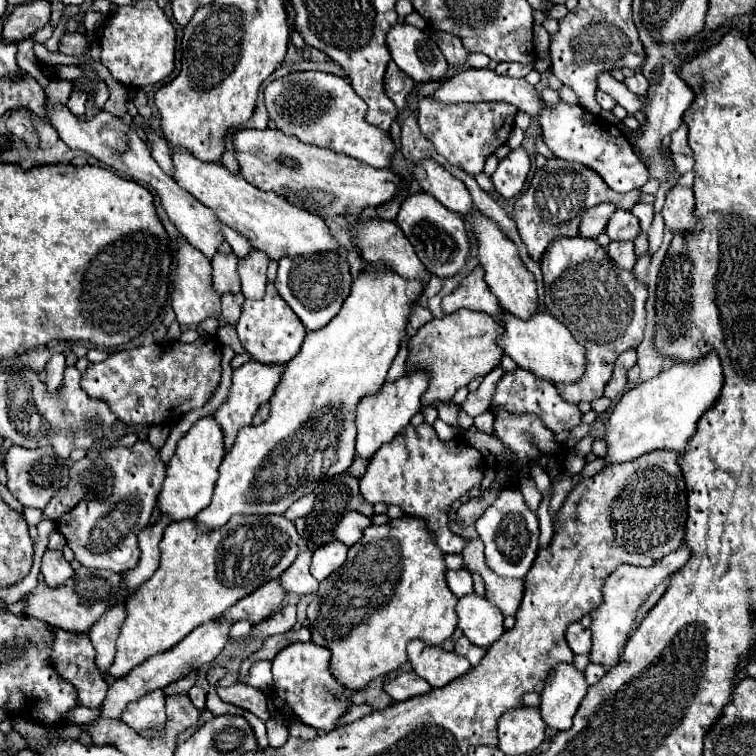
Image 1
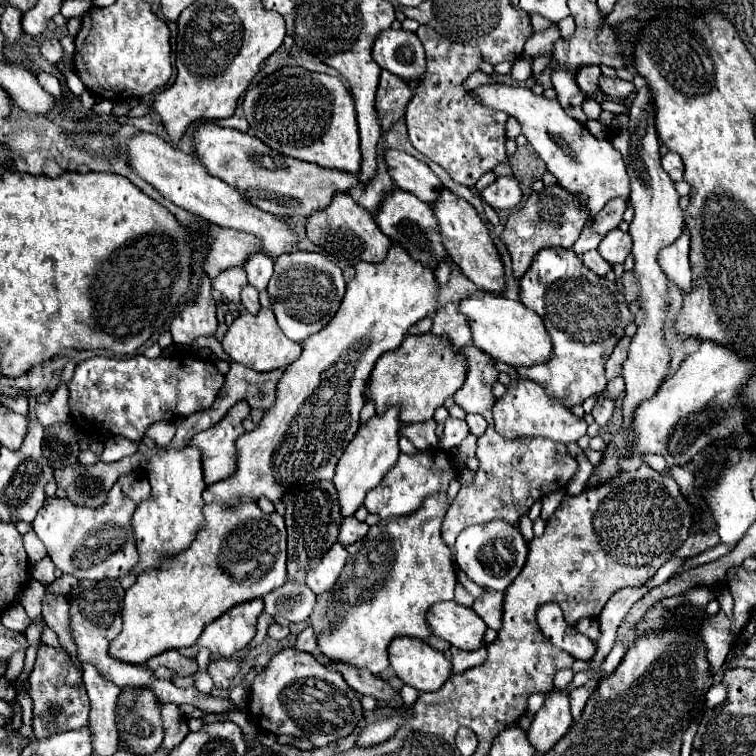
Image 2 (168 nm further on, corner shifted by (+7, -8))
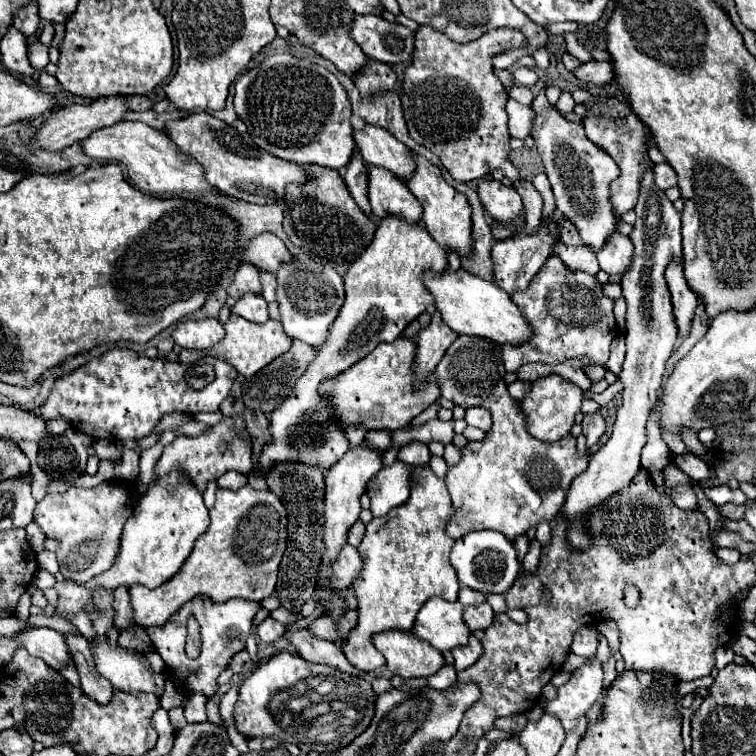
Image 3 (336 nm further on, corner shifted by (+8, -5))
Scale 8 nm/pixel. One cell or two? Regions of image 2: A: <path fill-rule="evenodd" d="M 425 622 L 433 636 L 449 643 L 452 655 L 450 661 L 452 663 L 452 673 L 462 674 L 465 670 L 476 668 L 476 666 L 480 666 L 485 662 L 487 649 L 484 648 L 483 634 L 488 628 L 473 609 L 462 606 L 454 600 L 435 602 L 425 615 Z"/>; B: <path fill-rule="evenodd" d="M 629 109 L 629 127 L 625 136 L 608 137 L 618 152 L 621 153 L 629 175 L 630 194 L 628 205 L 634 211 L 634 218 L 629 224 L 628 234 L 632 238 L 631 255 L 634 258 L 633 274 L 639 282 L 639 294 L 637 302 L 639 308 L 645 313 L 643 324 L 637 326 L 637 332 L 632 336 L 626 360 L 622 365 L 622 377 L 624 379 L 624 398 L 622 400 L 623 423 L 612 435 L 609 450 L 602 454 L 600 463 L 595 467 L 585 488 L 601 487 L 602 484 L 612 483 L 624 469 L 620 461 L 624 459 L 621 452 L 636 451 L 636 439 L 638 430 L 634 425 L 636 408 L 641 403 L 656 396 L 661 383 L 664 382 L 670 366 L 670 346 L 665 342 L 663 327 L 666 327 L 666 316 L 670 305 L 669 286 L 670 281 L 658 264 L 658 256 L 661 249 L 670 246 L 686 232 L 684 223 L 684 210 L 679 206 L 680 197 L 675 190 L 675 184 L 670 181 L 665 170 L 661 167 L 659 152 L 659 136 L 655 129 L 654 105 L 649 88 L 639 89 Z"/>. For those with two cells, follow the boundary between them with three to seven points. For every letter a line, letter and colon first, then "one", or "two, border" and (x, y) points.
A: two, border (450, 645), (468, 650), (483, 646)
B: one

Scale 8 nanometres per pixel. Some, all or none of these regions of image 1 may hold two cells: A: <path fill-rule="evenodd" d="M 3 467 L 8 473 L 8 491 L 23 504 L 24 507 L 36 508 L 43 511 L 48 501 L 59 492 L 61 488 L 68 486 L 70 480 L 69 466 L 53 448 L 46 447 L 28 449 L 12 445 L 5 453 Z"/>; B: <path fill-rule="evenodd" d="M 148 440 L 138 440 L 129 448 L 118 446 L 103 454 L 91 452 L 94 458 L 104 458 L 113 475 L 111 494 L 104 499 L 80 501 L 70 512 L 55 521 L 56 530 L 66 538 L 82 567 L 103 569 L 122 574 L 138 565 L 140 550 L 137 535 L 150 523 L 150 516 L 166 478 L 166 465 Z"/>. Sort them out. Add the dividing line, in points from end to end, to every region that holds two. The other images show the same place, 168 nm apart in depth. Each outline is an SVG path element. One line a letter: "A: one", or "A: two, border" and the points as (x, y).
A: one
B: one

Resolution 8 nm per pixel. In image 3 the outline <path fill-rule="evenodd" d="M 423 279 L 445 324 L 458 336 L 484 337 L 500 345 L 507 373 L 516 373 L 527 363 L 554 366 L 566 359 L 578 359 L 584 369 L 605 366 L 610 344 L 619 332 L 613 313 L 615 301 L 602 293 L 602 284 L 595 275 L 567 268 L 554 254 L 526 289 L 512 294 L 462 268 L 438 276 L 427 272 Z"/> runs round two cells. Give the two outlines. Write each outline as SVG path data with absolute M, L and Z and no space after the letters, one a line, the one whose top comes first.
M554 254L548 257L526 289L510 294L528 319L533 334L532 339L524 344L501 346L504 370L516 373L527 363L554 366L566 359L578 359L584 369L605 366L610 344L619 329L613 313L615 301L602 292L602 284L595 275L567 268Z
M462 268L456 272L444 271L438 276L434 272L427 272L424 274L423 279L424 285L428 287L429 292L432 293L433 300L435 300L435 310L441 313L445 324L448 324L449 328L456 331L458 336L471 335L473 337L484 337L484 339L496 342L500 346L517 346L532 339L533 332L528 319L525 318L524 313L521 313L521 309L517 307L516 303L512 301L510 294L504 292L495 282L485 281Z

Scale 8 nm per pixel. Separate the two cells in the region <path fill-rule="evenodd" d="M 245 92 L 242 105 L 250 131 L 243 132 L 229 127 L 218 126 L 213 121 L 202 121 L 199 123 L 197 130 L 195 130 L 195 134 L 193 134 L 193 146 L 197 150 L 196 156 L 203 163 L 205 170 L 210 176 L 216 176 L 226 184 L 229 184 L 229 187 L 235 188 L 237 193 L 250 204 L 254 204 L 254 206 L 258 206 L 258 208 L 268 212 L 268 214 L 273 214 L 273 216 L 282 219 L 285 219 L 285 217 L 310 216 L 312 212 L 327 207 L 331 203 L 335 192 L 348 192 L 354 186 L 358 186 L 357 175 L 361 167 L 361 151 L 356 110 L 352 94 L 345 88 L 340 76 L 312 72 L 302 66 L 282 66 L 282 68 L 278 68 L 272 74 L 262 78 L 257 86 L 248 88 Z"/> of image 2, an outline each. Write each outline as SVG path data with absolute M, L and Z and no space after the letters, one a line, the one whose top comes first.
M282 66L245 92L242 105L250 133L273 151L322 168L358 175L361 151L356 110L352 94L345 88L340 76L312 72L302 66Z
M202 121L194 133L193 146L197 150L196 156L205 166L207 173L223 180L223 182L229 184L229 187L235 188L237 193L250 204L254 204L254 206L258 206L261 210L278 218L310 216L312 212L327 207L331 203L335 192L348 192L349 189L358 186L357 175L343 173L341 170L322 168L322 166L281 155L279 152L269 148L264 142L261 142L250 131L243 132L229 127L218 126L213 121Z

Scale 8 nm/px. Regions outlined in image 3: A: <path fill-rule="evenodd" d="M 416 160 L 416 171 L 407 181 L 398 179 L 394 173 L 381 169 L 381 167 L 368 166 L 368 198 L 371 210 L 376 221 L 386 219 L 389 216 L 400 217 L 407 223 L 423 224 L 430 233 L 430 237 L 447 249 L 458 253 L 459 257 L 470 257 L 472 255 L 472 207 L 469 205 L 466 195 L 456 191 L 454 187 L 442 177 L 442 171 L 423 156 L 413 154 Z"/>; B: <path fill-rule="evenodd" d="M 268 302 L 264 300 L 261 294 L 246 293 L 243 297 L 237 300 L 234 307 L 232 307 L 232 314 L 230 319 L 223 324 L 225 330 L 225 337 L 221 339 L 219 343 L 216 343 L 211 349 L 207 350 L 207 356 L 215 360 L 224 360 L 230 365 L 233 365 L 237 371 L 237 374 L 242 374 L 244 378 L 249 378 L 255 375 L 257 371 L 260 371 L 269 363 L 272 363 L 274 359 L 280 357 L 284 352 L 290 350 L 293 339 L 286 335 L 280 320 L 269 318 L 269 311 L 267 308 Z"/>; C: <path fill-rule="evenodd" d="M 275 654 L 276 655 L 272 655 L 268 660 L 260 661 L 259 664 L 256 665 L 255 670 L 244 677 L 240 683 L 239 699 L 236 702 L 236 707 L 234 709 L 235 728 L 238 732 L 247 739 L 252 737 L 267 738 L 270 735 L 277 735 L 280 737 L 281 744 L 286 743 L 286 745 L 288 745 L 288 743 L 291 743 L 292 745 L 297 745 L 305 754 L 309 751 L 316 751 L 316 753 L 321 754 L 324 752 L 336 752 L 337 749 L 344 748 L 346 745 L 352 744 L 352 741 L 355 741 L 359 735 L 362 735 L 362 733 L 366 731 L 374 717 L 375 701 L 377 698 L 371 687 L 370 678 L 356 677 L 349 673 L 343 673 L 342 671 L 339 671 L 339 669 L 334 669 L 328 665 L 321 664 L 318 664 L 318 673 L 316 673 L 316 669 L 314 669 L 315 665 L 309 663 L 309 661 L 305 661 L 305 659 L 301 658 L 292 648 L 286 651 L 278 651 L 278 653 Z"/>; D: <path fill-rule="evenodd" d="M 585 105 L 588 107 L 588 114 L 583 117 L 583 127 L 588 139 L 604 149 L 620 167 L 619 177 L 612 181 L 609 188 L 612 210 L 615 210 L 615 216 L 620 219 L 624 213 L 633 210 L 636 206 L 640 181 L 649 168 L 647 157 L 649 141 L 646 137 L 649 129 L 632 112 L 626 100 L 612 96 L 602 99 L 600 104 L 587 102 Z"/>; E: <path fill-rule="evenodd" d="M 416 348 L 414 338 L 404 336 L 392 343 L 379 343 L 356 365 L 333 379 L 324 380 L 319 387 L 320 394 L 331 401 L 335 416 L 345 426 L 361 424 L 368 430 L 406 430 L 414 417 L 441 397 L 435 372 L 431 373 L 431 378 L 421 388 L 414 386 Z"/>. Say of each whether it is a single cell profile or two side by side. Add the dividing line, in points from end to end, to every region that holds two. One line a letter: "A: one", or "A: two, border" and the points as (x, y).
A: two, border (405, 181), (405, 186), (422, 207), (421, 223)
B: two, border (232, 313), (239, 314), (254, 322), (264, 322), (268, 317)
C: one
D: one
E: one

